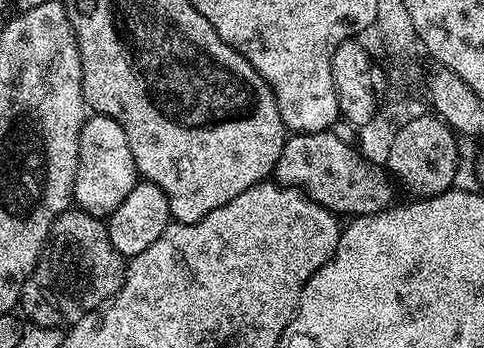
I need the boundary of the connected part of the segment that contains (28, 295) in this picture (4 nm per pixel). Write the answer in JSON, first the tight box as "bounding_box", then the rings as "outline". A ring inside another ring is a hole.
{"bounding_box":[19,208,126,328],"outline":[[[69,208],[54,220],[52,231],[48,234],[48,243],[40,253],[34,272],[24,281],[24,290],[20,294],[19,305],[28,313],[27,321],[37,326],[64,328],[77,322],[82,316],[99,311],[109,300],[116,297],[122,288],[126,273],[126,259],[110,244],[107,225],[79,208]]]}

